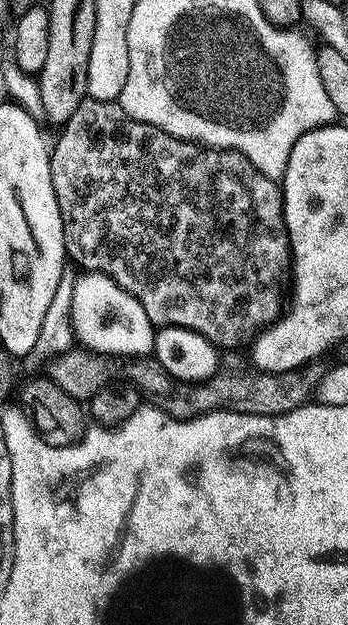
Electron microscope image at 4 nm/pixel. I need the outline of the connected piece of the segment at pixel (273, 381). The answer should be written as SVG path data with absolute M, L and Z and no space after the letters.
M73 347L64 353L57 353L46 362L46 376L65 395L73 395L79 402L87 403L105 384L107 372L112 369L120 382L128 382L139 389L140 393L156 409L164 409L170 417L199 417L203 413L214 413L217 409L230 409L232 413L248 413L249 415L265 415L276 417L285 415L297 407L308 404L316 396L322 384L325 369L319 363L302 365L300 369L290 369L284 373L223 373L217 371L204 381L178 381L154 356L140 355L125 357L122 355L108 356L96 353L94 349Z

